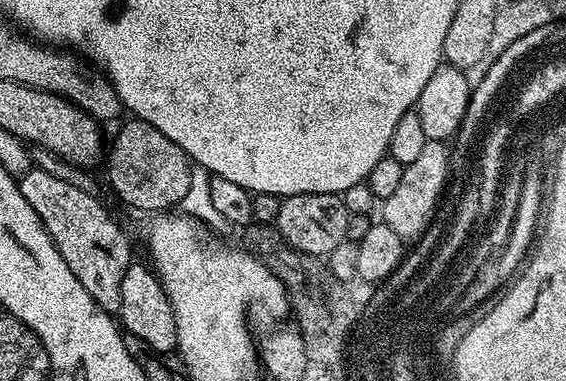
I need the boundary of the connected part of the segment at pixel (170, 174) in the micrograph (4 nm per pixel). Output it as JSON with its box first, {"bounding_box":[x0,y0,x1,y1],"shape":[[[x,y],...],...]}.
{"bounding_box":[106,118,194,214],"shape":[[[128,118],[116,137],[111,137],[106,152],[108,180],[112,188],[134,208],[147,214],[172,210],[187,198],[190,189],[191,170],[194,161],[186,155],[182,146],[170,142],[162,130],[147,124],[145,120]]]}

